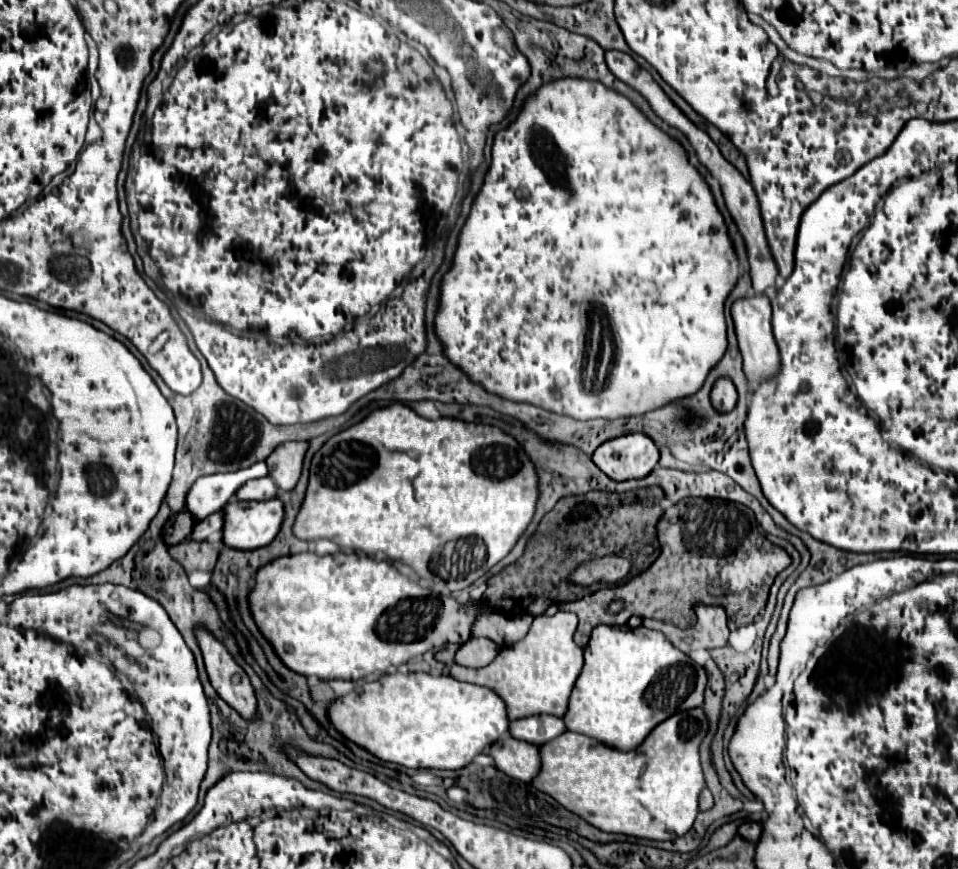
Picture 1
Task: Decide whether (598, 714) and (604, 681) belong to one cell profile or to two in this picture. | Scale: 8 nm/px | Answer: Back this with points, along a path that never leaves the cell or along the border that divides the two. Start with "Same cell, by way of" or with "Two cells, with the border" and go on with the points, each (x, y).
Same cell, by way of (598, 698)

